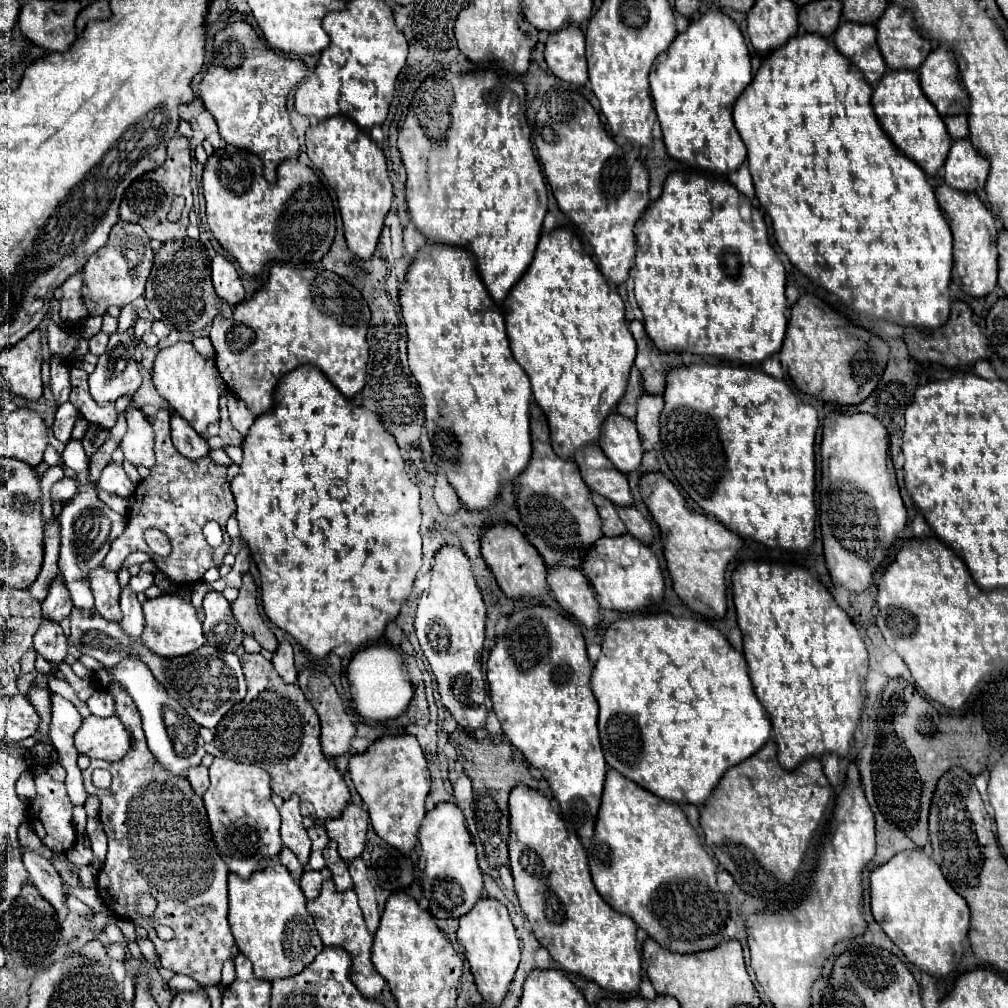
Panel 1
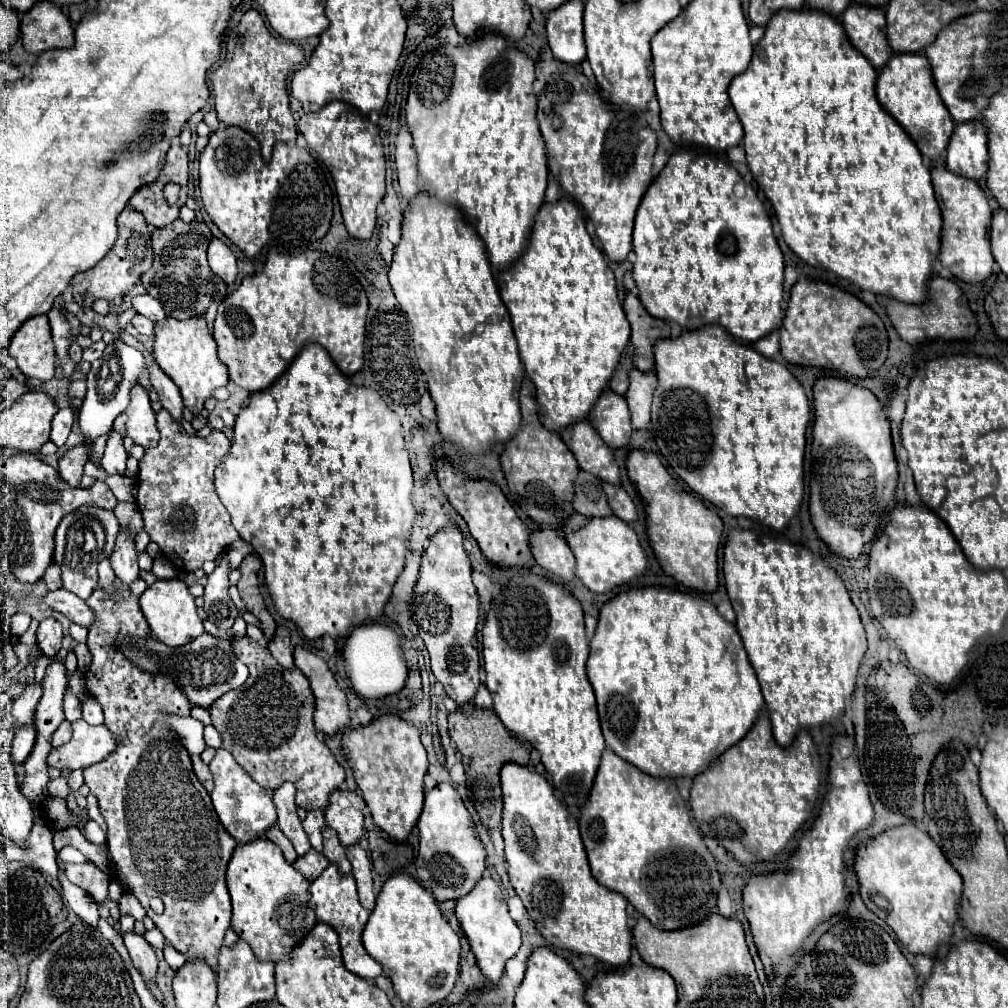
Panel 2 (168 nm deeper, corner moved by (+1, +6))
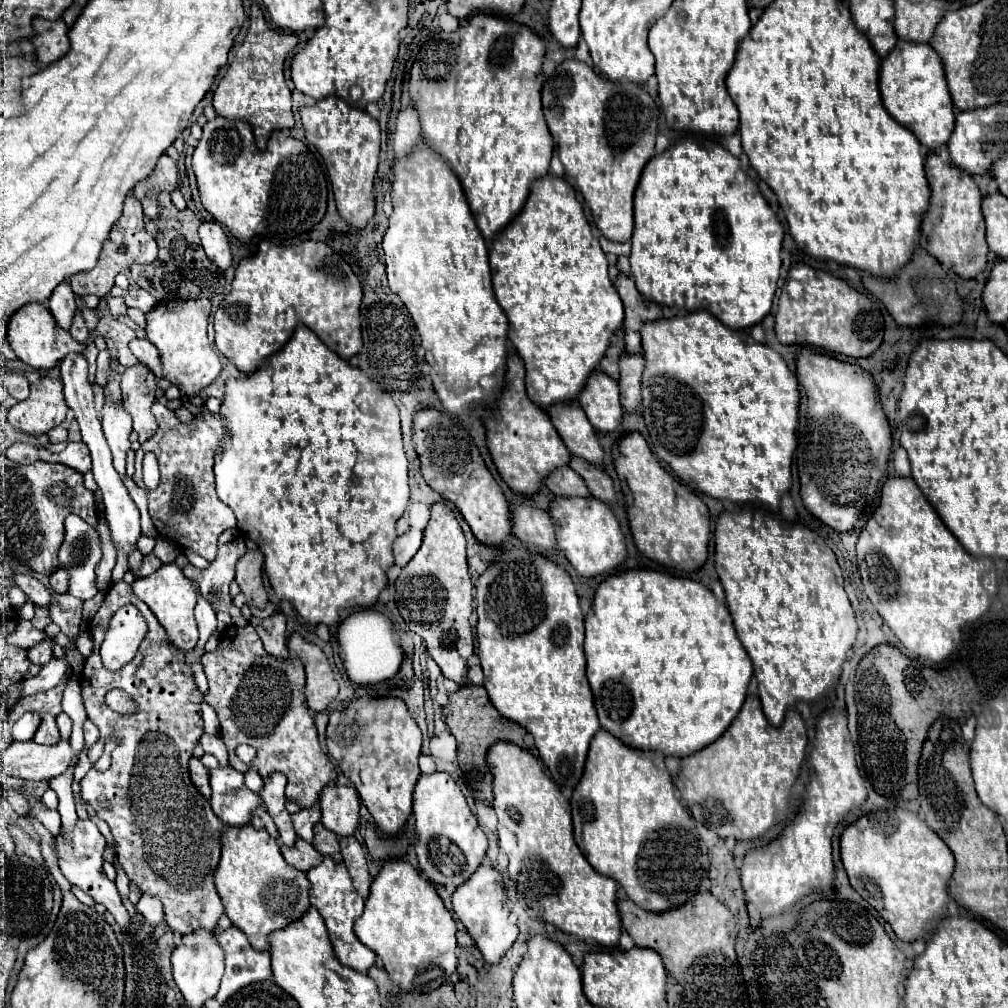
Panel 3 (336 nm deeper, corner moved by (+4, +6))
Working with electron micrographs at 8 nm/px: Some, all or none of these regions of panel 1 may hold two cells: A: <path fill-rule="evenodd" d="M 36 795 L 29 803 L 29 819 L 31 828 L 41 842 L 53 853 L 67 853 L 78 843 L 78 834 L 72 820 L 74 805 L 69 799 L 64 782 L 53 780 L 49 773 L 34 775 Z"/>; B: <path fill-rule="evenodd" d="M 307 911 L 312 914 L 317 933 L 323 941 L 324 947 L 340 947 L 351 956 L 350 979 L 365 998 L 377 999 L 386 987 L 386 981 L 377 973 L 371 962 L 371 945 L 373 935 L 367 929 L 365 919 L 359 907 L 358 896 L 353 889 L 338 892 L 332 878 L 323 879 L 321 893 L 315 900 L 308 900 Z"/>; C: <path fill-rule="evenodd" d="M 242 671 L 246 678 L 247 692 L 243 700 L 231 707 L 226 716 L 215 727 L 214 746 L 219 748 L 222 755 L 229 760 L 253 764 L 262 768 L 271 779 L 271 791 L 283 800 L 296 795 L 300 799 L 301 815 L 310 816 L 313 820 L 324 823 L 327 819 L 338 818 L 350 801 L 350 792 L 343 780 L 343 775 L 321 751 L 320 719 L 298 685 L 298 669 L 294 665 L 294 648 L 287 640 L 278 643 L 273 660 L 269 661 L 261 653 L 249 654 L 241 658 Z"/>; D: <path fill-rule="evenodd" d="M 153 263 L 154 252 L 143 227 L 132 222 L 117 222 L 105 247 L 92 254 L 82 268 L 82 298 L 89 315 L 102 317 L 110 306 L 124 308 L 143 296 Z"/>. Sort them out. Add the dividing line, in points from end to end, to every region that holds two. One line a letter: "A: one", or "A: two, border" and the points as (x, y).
A: one
B: one
C: two, border (271, 661), (274, 670), (285, 682), (297, 683)
D: one

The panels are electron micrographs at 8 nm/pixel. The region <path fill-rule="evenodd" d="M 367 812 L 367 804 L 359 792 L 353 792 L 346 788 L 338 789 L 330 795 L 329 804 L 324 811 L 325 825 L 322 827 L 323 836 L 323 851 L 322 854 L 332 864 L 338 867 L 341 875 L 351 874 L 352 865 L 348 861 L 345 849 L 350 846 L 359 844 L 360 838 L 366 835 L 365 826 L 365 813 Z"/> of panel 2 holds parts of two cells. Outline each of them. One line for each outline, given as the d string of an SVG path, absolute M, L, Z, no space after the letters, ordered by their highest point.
M343 788L330 795L328 807L324 811L325 825L338 833L344 849L359 844L360 838L367 834L364 828L366 812L367 804L359 792Z
M327 825L322 827L323 851L322 854L332 864L338 867L341 875L351 874L352 865L338 838L338 833Z

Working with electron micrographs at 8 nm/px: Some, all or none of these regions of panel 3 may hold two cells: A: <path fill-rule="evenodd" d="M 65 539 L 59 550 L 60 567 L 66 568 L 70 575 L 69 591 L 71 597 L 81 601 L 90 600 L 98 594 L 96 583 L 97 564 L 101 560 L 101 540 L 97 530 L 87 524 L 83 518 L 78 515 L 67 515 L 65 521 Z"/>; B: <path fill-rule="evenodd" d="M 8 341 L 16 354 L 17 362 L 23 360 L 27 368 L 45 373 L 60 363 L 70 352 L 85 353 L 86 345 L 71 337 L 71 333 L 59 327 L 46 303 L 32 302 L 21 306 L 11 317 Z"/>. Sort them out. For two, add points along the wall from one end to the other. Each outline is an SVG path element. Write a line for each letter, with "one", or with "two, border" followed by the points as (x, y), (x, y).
A: one
B: one

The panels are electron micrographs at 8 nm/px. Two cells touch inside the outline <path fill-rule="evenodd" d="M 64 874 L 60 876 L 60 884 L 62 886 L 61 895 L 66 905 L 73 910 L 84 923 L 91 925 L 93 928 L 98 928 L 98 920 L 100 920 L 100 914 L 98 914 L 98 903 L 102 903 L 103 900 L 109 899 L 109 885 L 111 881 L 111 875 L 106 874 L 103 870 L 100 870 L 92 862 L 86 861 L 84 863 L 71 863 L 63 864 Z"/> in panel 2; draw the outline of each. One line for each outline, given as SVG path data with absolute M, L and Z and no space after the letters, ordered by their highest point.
M92 862L63 864L66 879L82 888L96 903L109 899L111 875L100 870Z
M65 875L60 876L60 884L62 886L61 895L66 905L73 910L84 923L91 925L93 928L98 928L98 903L91 898L82 888L69 882Z

